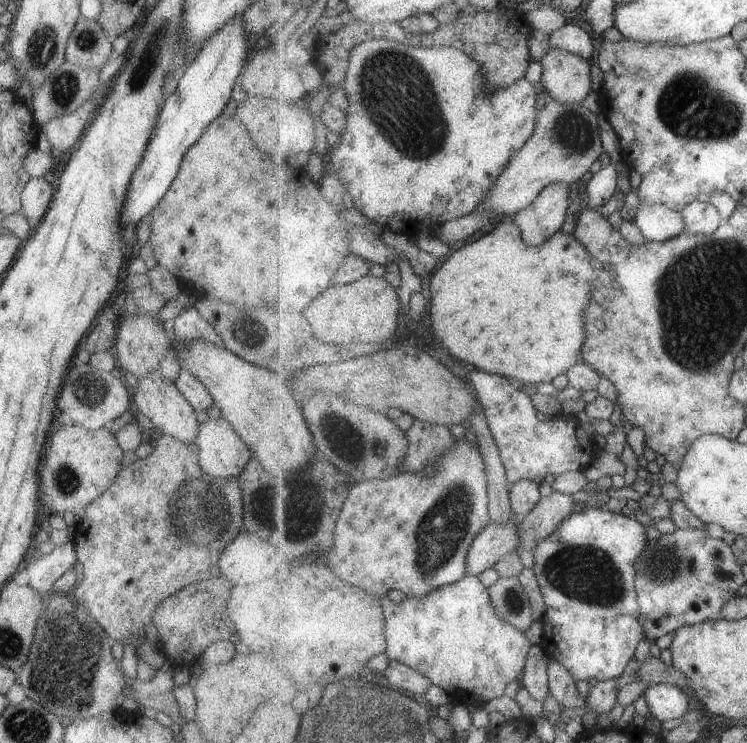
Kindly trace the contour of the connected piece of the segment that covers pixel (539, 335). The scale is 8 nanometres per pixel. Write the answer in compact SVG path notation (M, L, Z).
M515 219L501 222L491 232L485 233L475 242L462 247L457 246L443 259L438 270L431 274L431 278L427 281L427 290L431 292L430 318L432 321L433 344L441 344L443 350L447 350L453 358L461 360L470 369L474 368L488 373L508 376L518 379L520 382L533 382L533 384L551 382L559 374L566 373L574 364L583 360L586 336L591 331L587 322L585 322L583 312L592 303L591 300L594 300L591 293L595 292L595 288L599 288L599 273L595 272L593 256L587 250L587 246L577 240L573 234L565 234L563 231L559 231L551 236L547 242L543 242L539 246L531 246L523 240L522 229L519 228Z

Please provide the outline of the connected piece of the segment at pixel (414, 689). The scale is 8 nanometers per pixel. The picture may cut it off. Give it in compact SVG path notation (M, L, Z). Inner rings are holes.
M396 660L389 662L384 676L392 686L415 698L423 696L433 686L427 676Z

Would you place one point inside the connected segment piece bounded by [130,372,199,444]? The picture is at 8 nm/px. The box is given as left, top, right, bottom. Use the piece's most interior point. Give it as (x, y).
(156, 397)

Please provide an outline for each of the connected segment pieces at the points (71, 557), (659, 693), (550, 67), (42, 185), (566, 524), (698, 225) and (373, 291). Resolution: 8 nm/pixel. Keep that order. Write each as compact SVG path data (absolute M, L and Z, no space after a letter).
M71 539L64 545L53 545L49 554L45 553L39 560L27 566L27 584L35 592L46 595L51 592L53 582L61 578L67 568L76 566L75 563L74 544Z
M655 684L649 687L643 694L649 702L651 717L657 718L660 722L667 722L675 718L692 718L691 698L672 684Z
M550 48L541 58L543 78L541 86L555 101L562 103L580 104L593 92L591 80L591 64L586 58L561 48Z
M31 178L23 187L20 194L21 210L31 231L37 228L37 224L47 212L52 196L51 183L47 183L43 178Z
M584 507L579 512L574 512L571 516L568 516L560 525L559 528L551 536L547 536L547 540L541 540L533 552L534 565L533 570L537 574L539 584L541 586L541 592L547 603L547 612L543 621L545 626L545 634L542 638L542 645L549 658L555 658L559 660L569 672L573 675L573 678L577 682L581 680L593 680L596 678L598 681L609 680L611 678L619 678L625 668L629 666L629 662L633 660L635 656L635 648L639 646L639 642L646 638L646 629L643 628L643 612L641 606L639 606L638 589L635 586L635 581L638 578L638 560L639 556L646 551L647 548L647 526L643 526L641 522L636 519L631 520L623 513L615 513L602 507Z
M693 201L682 210L682 216L686 232L691 234L713 234L725 222L709 201Z
M367 275L347 284L337 284L327 288L303 314L311 322L313 334L331 344L351 344L351 342L375 342L383 344L397 332L399 316L399 294L396 288L383 277Z

